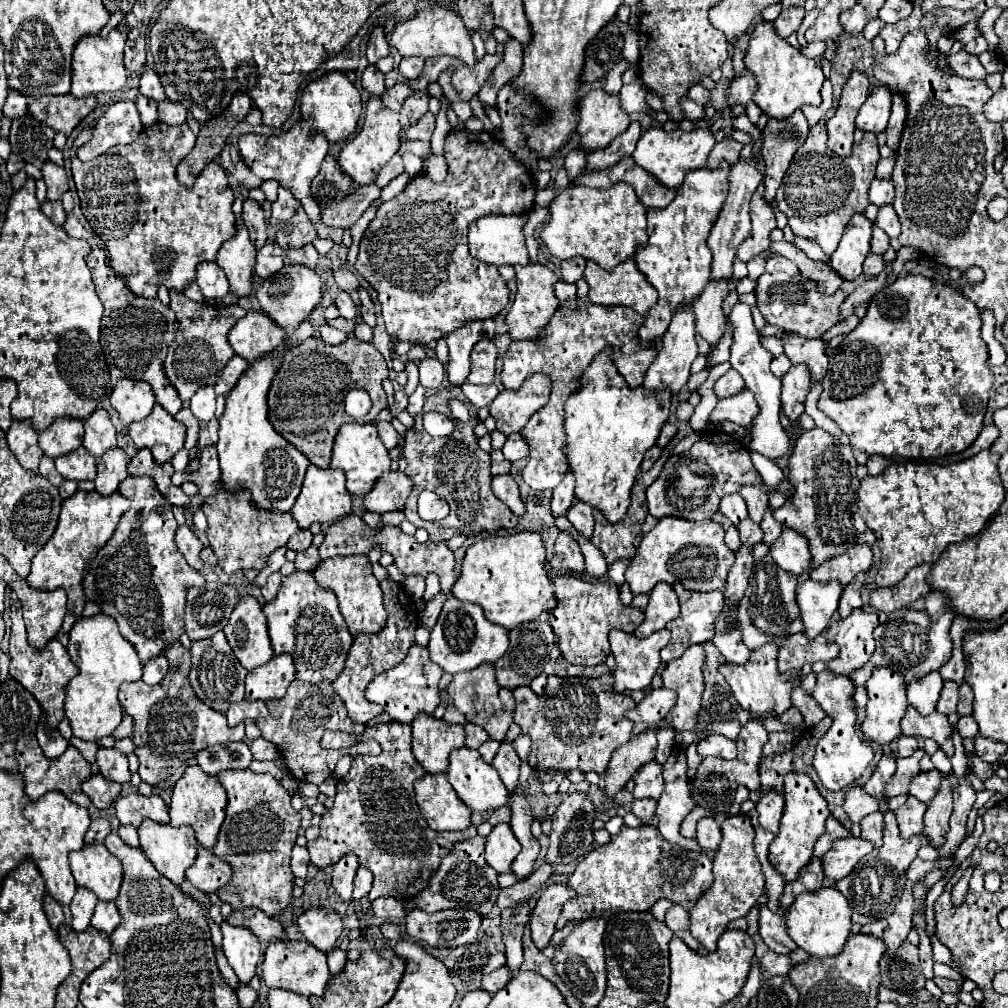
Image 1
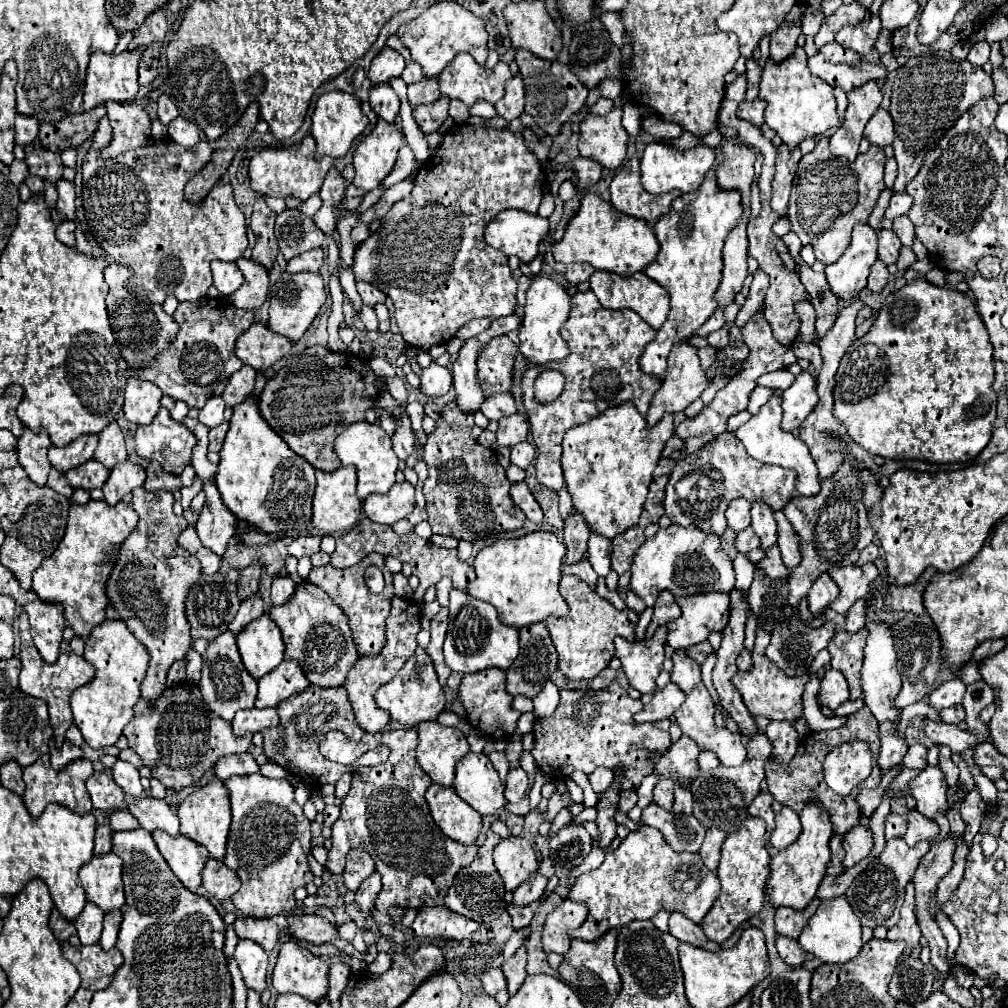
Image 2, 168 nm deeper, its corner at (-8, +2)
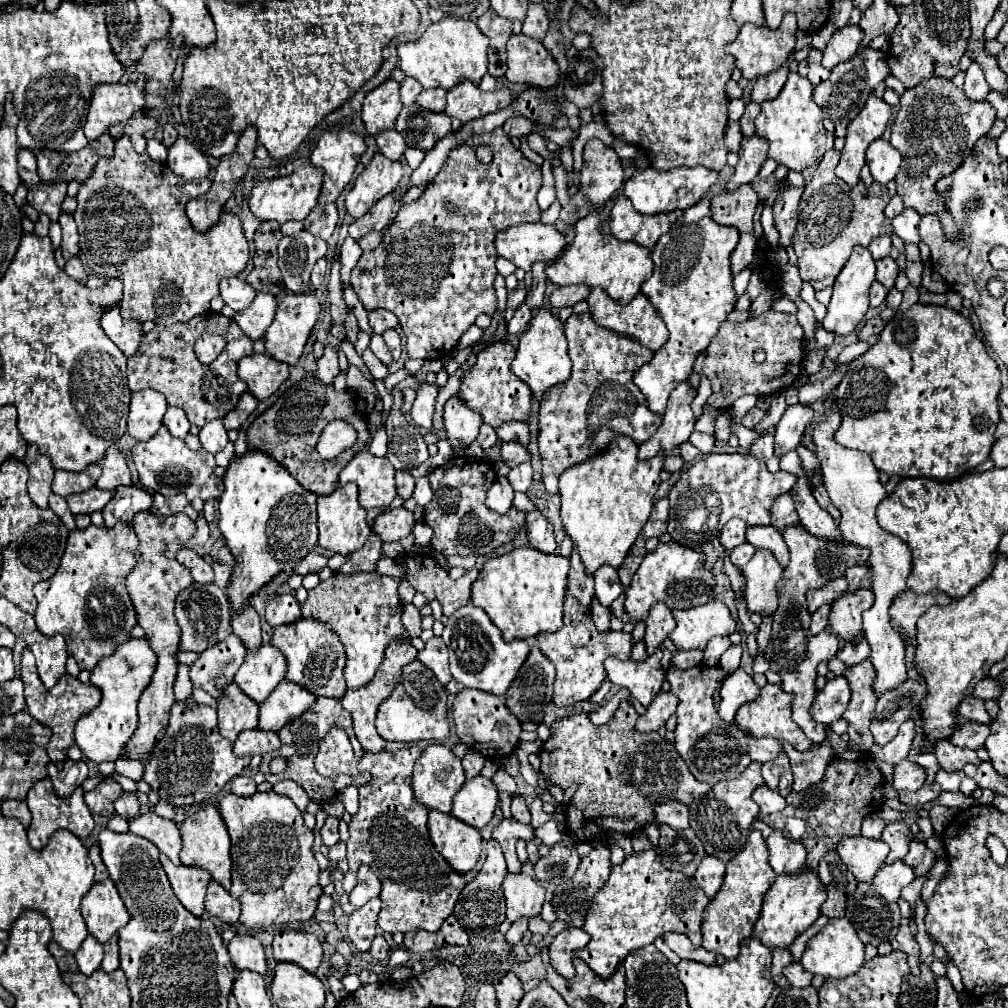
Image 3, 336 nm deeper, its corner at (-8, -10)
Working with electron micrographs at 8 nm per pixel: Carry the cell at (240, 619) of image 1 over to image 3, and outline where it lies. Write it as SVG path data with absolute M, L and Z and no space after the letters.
M262 643L256 651L246 653L234 681L248 697L252 697L256 703L262 703L284 679L284 675L286 661L284 655L280 655L280 649L270 643Z

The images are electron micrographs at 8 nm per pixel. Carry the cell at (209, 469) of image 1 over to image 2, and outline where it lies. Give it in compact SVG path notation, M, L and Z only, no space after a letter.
M206 483L204 493L206 493L206 503L204 509L200 511L200 519L196 521L196 531L202 545L222 557L228 539L232 539L236 533L238 521L232 513L228 513L214 483Z

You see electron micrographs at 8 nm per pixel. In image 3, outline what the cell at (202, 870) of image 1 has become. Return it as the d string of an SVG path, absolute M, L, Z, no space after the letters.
M210 881L206 893L206 911L226 923L236 923L240 917L240 901L230 895L220 883Z

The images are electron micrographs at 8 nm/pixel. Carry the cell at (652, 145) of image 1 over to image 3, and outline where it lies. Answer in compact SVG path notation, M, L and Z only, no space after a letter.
M646 167L636 171L624 185L624 195L632 201L634 209L644 215L666 213L674 209L688 209L696 201L700 201L708 189L718 181L718 173L706 167L674 167L668 171Z

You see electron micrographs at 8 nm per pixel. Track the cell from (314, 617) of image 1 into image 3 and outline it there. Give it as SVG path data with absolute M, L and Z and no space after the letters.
M306 619L294 621L294 625L280 625L274 629L274 635L270 639L274 647L278 647L286 661L288 661L288 673L286 679L298 683L300 687L308 689L316 697L344 697L346 693L346 681L344 681L344 665L346 665L346 653L344 645L340 643L340 637L322 621L318 619Z

